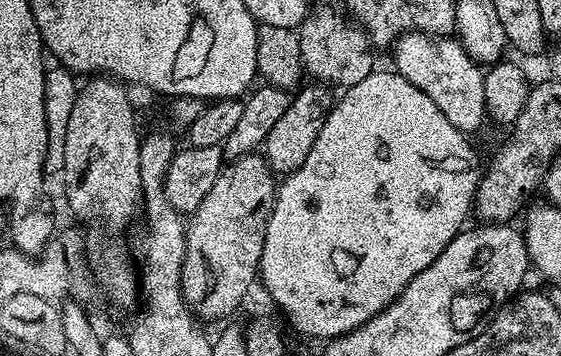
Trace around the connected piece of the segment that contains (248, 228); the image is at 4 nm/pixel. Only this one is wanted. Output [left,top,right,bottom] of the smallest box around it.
[181,151,277,322]

